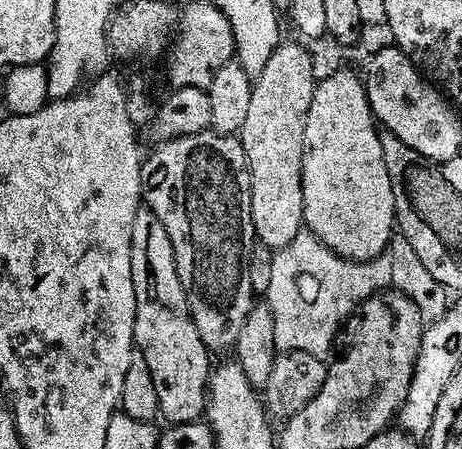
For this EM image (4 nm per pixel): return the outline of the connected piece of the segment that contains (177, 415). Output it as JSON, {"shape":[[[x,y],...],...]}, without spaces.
{"shape":[[[143,208],[137,214],[133,225],[133,259],[131,272],[135,284],[135,300],[137,301],[137,315],[135,316],[135,332],[133,341],[139,351],[139,358],[143,361],[144,369],[149,370],[158,393],[158,408],[160,417],[166,418],[166,423],[195,422],[204,415],[209,388],[211,352],[203,344],[199,332],[193,323],[191,308],[187,304],[187,296],[183,292],[183,284],[179,280],[179,272],[175,264],[175,252],[171,244],[171,236],[167,236],[167,228],[155,216],[155,212]]]}

